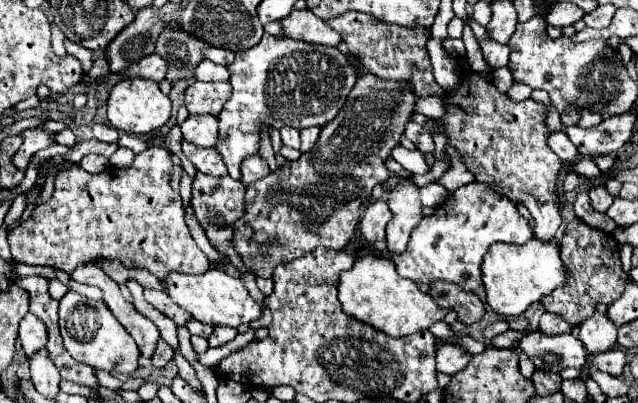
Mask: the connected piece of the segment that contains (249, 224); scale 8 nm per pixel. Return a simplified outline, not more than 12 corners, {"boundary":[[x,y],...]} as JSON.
{"boundary":[[362,74],[316,146],[246,186],[256,276],[342,250],[412,120]]}

